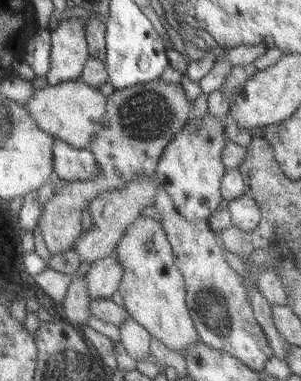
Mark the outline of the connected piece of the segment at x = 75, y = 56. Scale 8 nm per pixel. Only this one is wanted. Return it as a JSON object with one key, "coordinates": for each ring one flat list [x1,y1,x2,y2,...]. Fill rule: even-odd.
{"coordinates":[[68,17,50,33,50,69,46,78,49,85,74,81,81,77,90,56,90,45,84,30,86,18]]}

